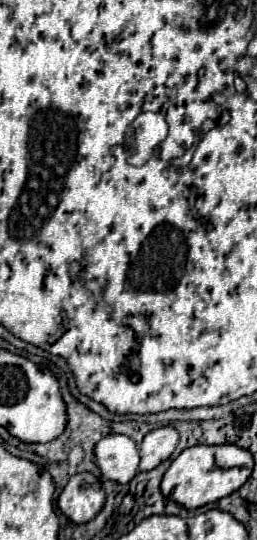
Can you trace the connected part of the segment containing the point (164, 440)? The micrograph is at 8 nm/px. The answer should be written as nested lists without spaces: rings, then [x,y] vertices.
[[[160,426],[144,436],[140,442],[140,470],[152,470],[160,462],[168,460],[178,446],[178,432],[172,426]]]

